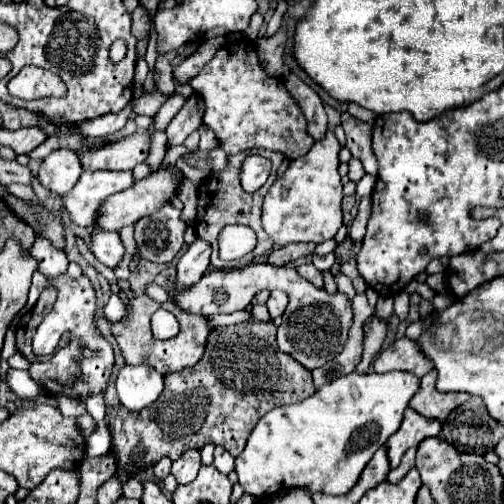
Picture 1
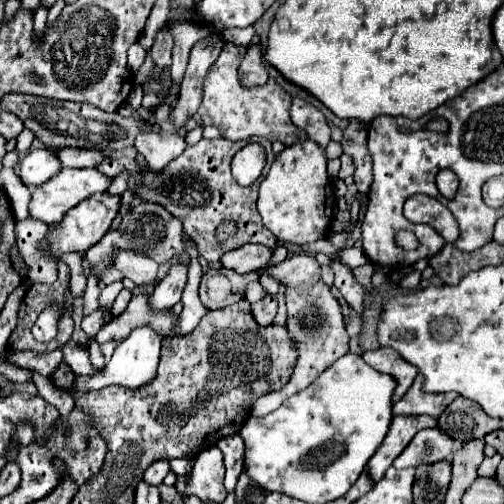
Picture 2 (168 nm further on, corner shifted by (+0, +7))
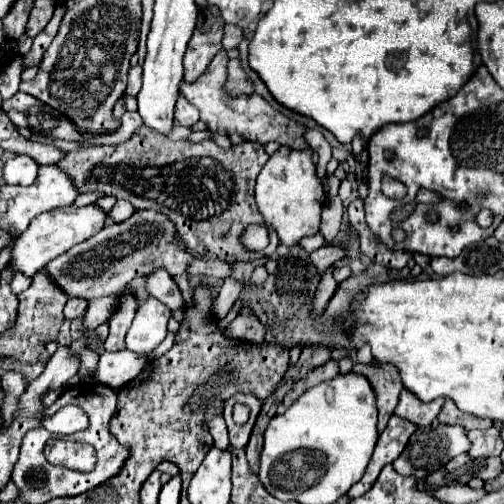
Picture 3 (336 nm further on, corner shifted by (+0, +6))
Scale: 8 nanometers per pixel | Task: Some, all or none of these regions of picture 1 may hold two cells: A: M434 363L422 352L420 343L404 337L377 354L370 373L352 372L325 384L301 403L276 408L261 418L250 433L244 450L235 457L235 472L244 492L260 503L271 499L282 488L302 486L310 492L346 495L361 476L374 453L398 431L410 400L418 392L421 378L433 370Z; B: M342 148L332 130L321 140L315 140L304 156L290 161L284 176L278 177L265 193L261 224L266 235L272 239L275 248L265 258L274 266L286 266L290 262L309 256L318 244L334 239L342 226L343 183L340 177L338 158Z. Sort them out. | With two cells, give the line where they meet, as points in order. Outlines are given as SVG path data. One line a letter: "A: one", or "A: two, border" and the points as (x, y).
A: two, border (372, 370), (377, 373), (394, 369), (407, 370), (420, 379)
B: two, border (317, 244), (313, 241), (301, 241), (275, 247)

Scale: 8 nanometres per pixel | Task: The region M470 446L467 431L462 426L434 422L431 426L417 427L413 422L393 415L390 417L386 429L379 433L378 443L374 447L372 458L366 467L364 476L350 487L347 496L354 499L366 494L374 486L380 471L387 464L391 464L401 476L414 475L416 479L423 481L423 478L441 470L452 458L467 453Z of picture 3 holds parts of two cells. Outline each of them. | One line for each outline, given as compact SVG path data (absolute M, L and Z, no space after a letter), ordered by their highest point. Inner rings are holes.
M395 415L390 417L386 429L379 433L378 443L374 447L372 458L366 467L364 476L350 487L347 496L354 499L366 494L374 486L382 468L387 464L392 464L402 454L410 436L416 430L417 426L413 422L403 420Z
M434 422L431 426L417 427L416 432L410 436L402 454L394 460L391 466L401 476L414 475L419 481L423 481L423 478L427 478L430 474L441 470L452 458L467 453L470 446L467 431L464 427Z

